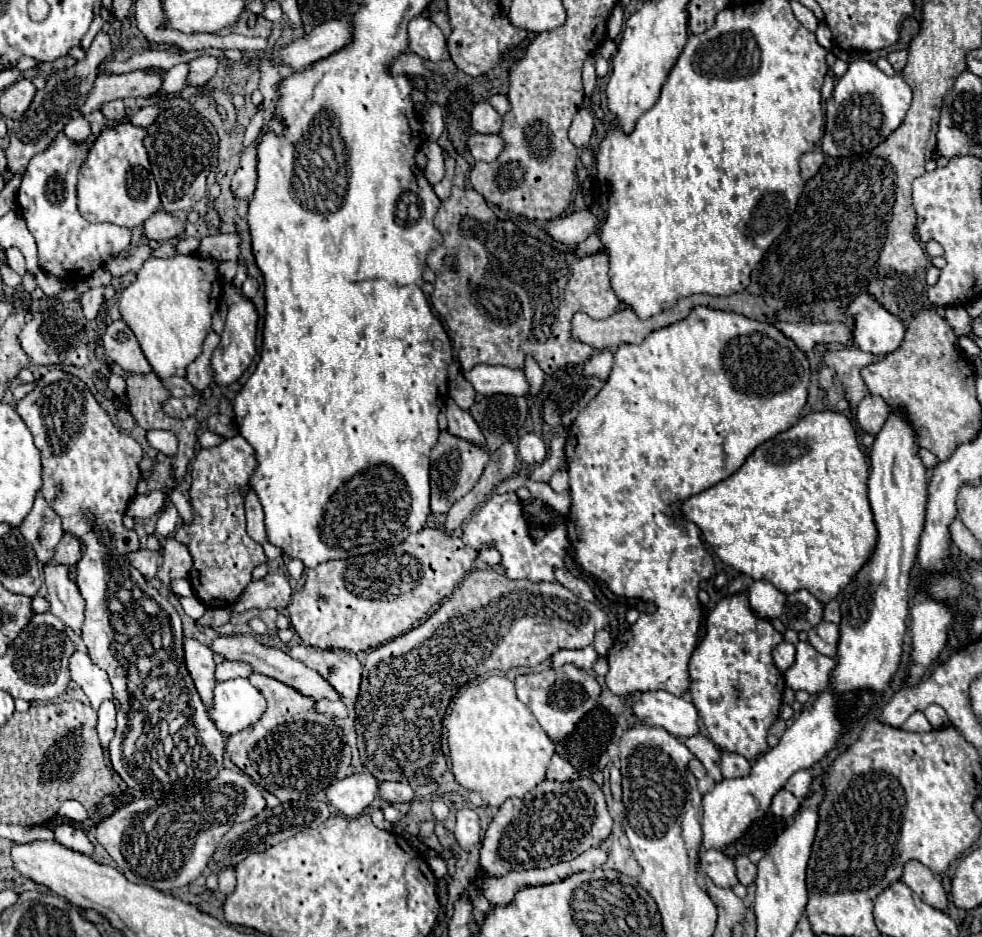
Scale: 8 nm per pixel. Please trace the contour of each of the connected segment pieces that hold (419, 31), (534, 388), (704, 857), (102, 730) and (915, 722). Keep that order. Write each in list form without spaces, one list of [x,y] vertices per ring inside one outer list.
[[[419,15],[409,23],[409,49],[421,59],[439,63],[447,55],[445,35],[431,19]]]
[[[529,355],[527,359],[525,359],[525,377],[527,377],[527,381],[529,381],[529,387],[531,387],[531,391],[529,391],[529,395],[531,397],[535,397],[539,391],[541,391],[541,387],[543,387],[543,381],[545,381],[545,373],[541,371],[541,367],[533,361],[533,357]]]
[[[701,849],[701,865],[707,871],[707,875],[713,879],[713,883],[719,887],[729,889],[739,883],[737,881],[737,867],[735,867],[733,859],[717,849],[711,849],[711,851]]]
[[[103,701],[99,707],[99,721],[97,721],[97,731],[101,745],[107,747],[109,741],[115,735],[115,705],[113,701]]]
[[[913,713],[905,723],[903,727],[905,731],[915,731],[915,733],[927,733],[927,731],[933,731],[933,727],[929,725],[929,721],[925,719],[923,713]]]

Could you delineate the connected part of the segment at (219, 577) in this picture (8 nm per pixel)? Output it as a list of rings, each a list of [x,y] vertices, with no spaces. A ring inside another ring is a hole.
[[[235,435],[217,447],[201,449],[193,459],[191,505],[195,519],[193,523],[177,529],[175,539],[183,543],[193,557],[189,581],[197,591],[197,597],[209,607],[233,605],[251,583],[253,569],[269,563],[263,547],[245,531],[245,493],[249,491],[249,477],[255,469],[255,449],[241,435]],[[229,487],[237,487],[239,493],[227,493]]]

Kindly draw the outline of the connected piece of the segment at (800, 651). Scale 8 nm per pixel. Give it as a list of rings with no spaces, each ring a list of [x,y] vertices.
[[[797,643],[795,663],[785,671],[785,683],[793,691],[807,691],[809,695],[817,695],[829,689],[831,671],[837,661],[821,655],[809,643]]]

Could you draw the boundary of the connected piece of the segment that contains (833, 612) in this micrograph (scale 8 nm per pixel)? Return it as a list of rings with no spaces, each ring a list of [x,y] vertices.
[[[835,599],[825,605],[823,619],[825,619],[825,621],[831,621],[831,623],[835,623],[835,625],[839,625],[839,621],[841,621],[841,611],[839,611],[839,603],[837,603]]]

